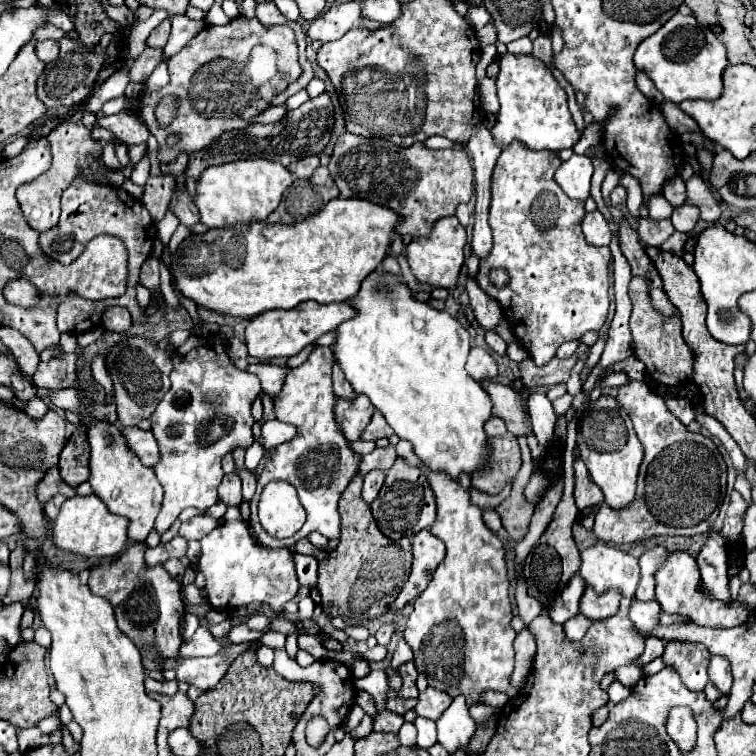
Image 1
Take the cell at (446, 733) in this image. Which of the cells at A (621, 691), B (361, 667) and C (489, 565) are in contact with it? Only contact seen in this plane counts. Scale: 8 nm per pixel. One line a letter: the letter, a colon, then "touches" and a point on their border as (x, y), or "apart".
A: apart
B: apart
C: touches (462, 695)

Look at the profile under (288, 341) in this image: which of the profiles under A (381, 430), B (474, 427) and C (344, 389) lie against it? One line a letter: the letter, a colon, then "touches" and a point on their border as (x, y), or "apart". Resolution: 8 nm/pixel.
A: apart
B: touches (349, 317)
C: apart

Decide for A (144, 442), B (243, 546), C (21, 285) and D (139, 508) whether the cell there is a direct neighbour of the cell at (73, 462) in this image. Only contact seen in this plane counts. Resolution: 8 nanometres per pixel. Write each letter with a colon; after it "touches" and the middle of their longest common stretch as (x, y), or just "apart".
A: apart
B: apart
C: apart
D: touches (90, 449)

